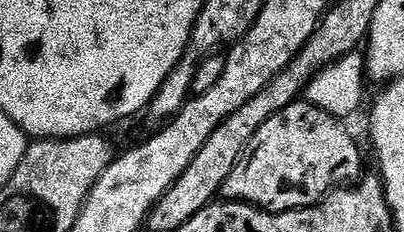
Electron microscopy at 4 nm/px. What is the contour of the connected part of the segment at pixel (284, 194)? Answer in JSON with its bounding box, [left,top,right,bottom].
[221,100,364,214]

